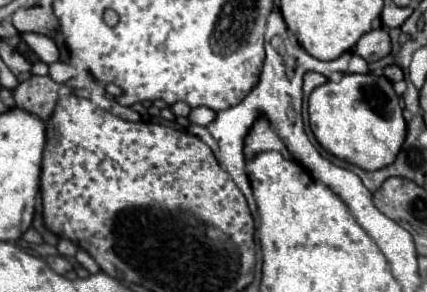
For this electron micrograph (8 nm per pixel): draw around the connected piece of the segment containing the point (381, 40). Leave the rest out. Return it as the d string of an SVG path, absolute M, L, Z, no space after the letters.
M386 28L366 32L366 34L358 40L358 44L356 44L356 48L354 48L354 52L356 52L358 56L362 56L366 62L376 62L376 60L388 56L390 50L392 50L392 46L390 46L390 36L388 36Z

